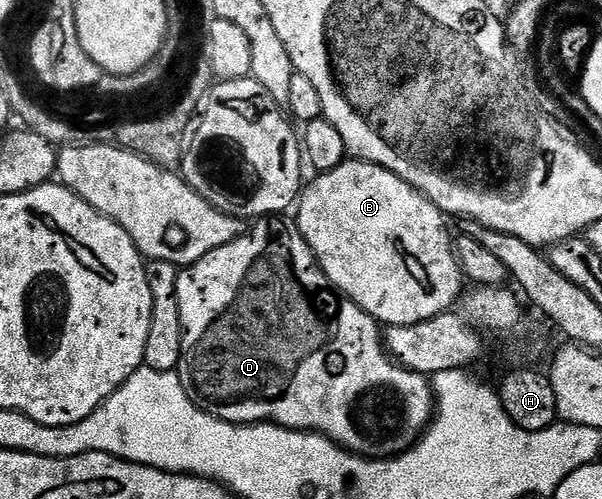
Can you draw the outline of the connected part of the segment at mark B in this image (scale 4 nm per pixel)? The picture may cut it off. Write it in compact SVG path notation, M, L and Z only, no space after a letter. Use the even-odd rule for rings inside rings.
M346 159L334 171L322 173L313 176L313 181L303 186L302 192L298 198L298 208L295 210L295 224L300 230L300 234L306 239L306 243L312 248L312 253L316 256L316 262L320 264L320 269L328 276L329 283L333 289L339 291L347 300L353 301L360 309L376 318L377 322L389 325L413 325L429 321L438 316L439 313L449 312L453 308L452 304L459 302L462 297L462 274L460 265L456 262L456 250L454 248L453 238L448 238L448 229L444 226L446 222L445 214L440 212L440 208L433 201L426 200L413 185L407 185L398 175L386 171L369 161L358 161L355 159Z

